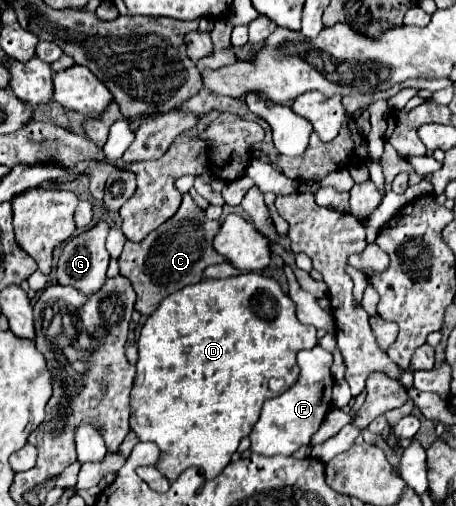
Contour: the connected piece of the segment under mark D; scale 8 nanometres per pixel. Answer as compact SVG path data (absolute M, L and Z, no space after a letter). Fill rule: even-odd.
M242 273L242 275L234 275L228 279L202 279L200 283L188 285L182 291L176 291L172 295L168 295L160 307L146 319L142 331L140 331L140 339L138 339L138 363L136 363L136 379L134 379L134 387L130 393L130 429L138 435L140 441L154 441L162 451L162 459L158 463L158 471L166 477L166 479L176 479L176 475L180 475L180 471L196 465L204 471L204 475L208 479L212 479L214 475L218 475L222 471L222 467L230 461L232 453L238 449L238 443L242 437L246 437L250 433L250 429L254 427L254 423L258 421L262 403L270 397L276 397L283 393L294 381L298 375L298 367L296 367L296 351L300 349L310 349L312 345L318 343L316 337L316 327L312 325L302 325L296 317L296 303L290 299L290 295L286 295L280 287L280 283L272 277L264 277L260 273ZM268 299L270 301L270 311L264 313L262 311L262 301Z

